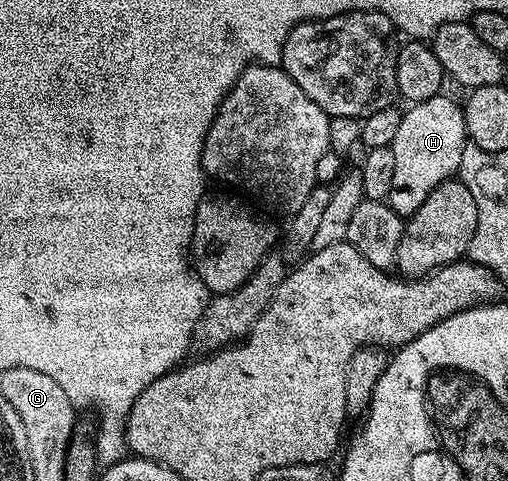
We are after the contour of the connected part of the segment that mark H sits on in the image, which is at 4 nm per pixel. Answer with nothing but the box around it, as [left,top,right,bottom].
[385,92,468,216]

